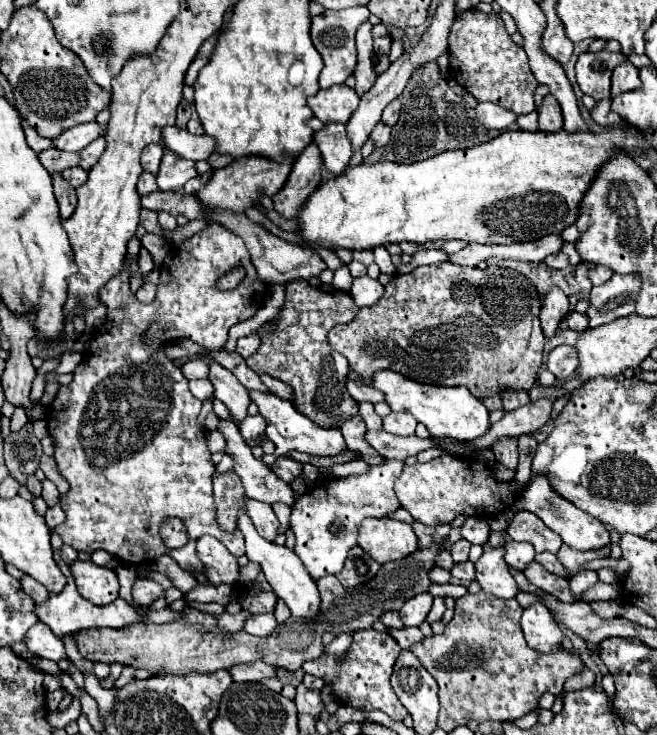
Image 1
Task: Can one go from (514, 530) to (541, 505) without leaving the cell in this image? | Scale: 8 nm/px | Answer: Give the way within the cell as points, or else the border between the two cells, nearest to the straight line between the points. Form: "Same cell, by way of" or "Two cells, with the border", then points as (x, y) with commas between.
Two cells, with the border (516, 510), (529, 511), (537, 515), (538, 519), (541, 519), (546, 527), (556, 532), (564, 543)

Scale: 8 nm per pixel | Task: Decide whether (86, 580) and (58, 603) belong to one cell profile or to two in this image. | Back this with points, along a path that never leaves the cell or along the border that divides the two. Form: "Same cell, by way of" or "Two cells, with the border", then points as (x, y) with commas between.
Two cells, with the border (69, 566), (77, 590), (83, 598), (90, 600), (98, 606), (107, 606), (107, 604), (112, 604), (119, 597)

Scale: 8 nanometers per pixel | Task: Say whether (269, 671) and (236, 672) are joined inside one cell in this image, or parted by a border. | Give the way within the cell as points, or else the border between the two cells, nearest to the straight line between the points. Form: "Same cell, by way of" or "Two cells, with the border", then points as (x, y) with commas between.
Same cell, by way of (257, 666)

